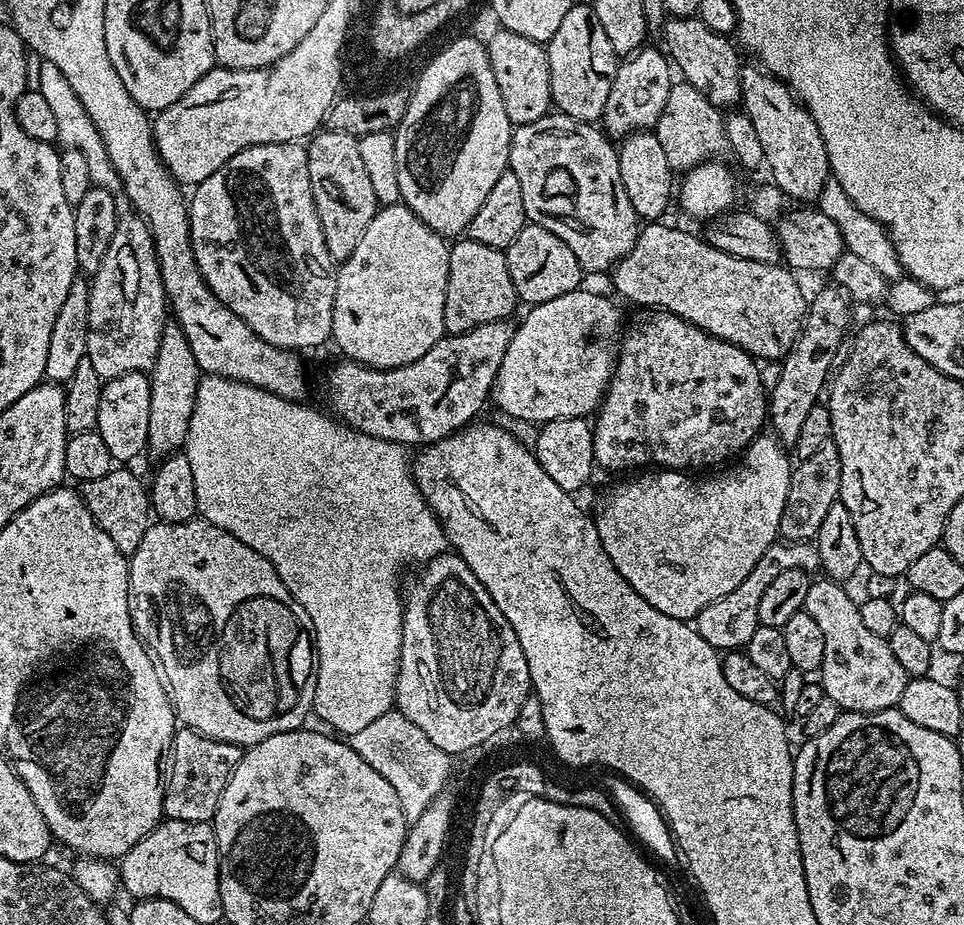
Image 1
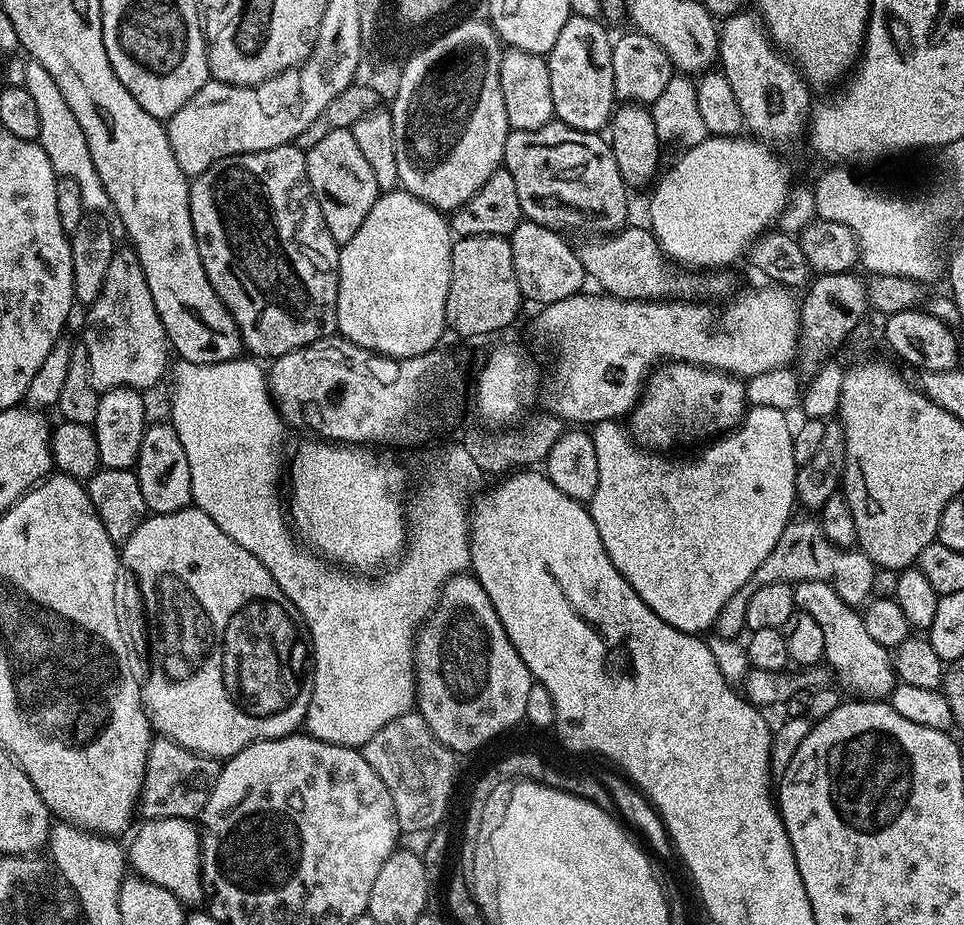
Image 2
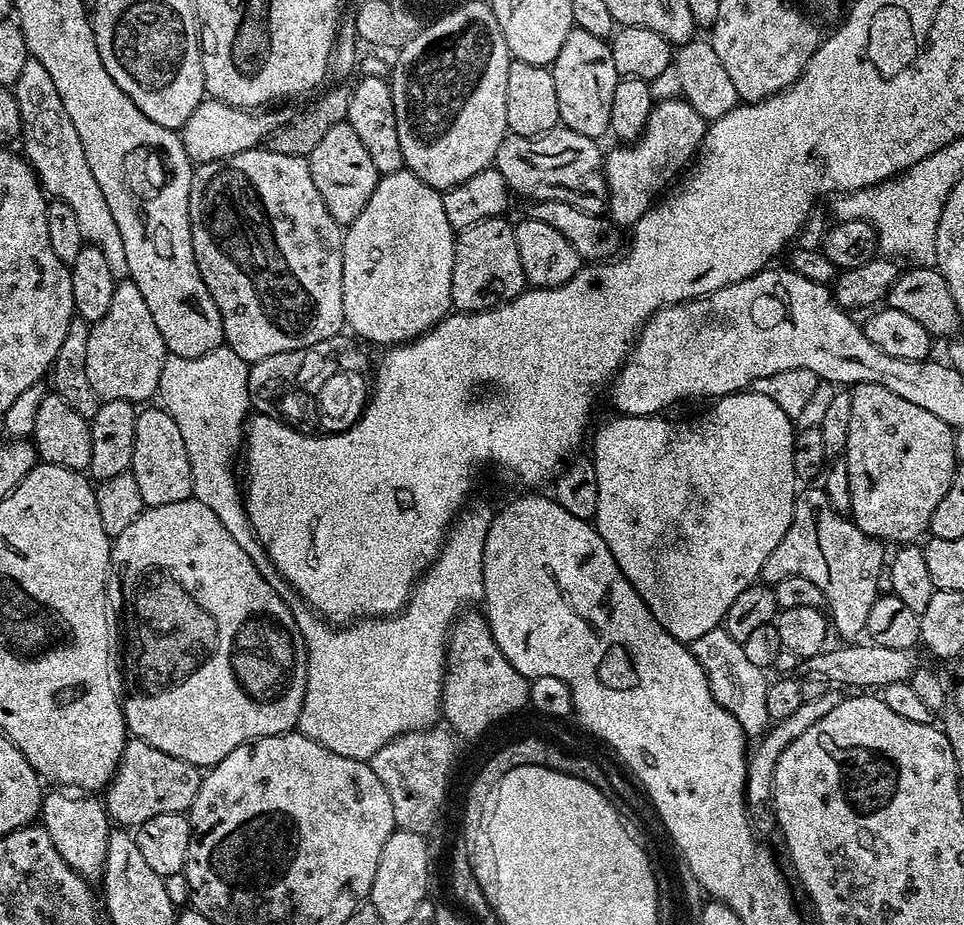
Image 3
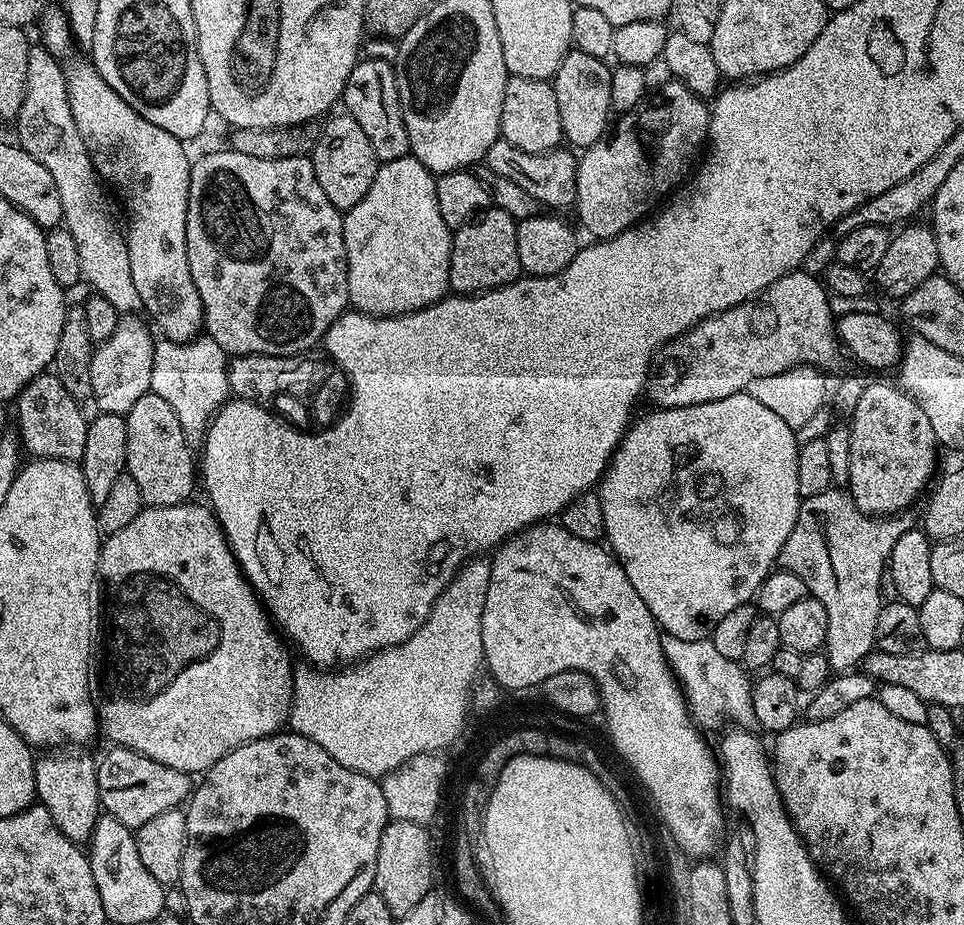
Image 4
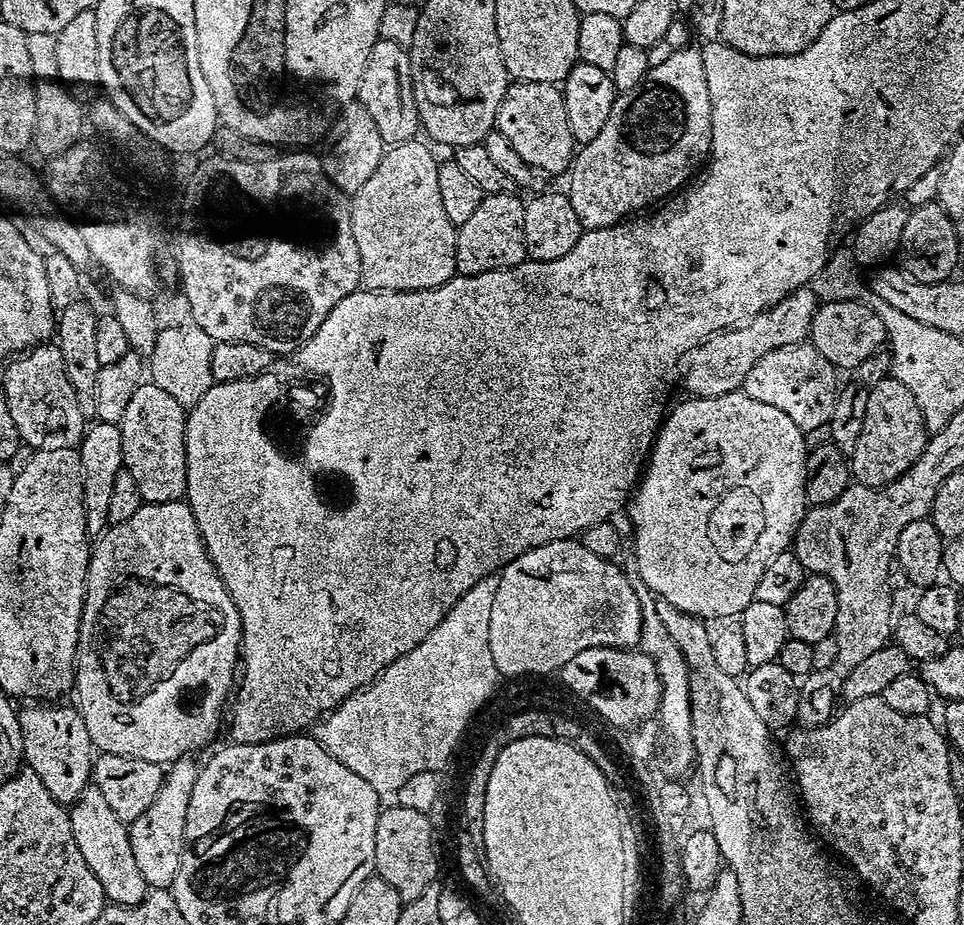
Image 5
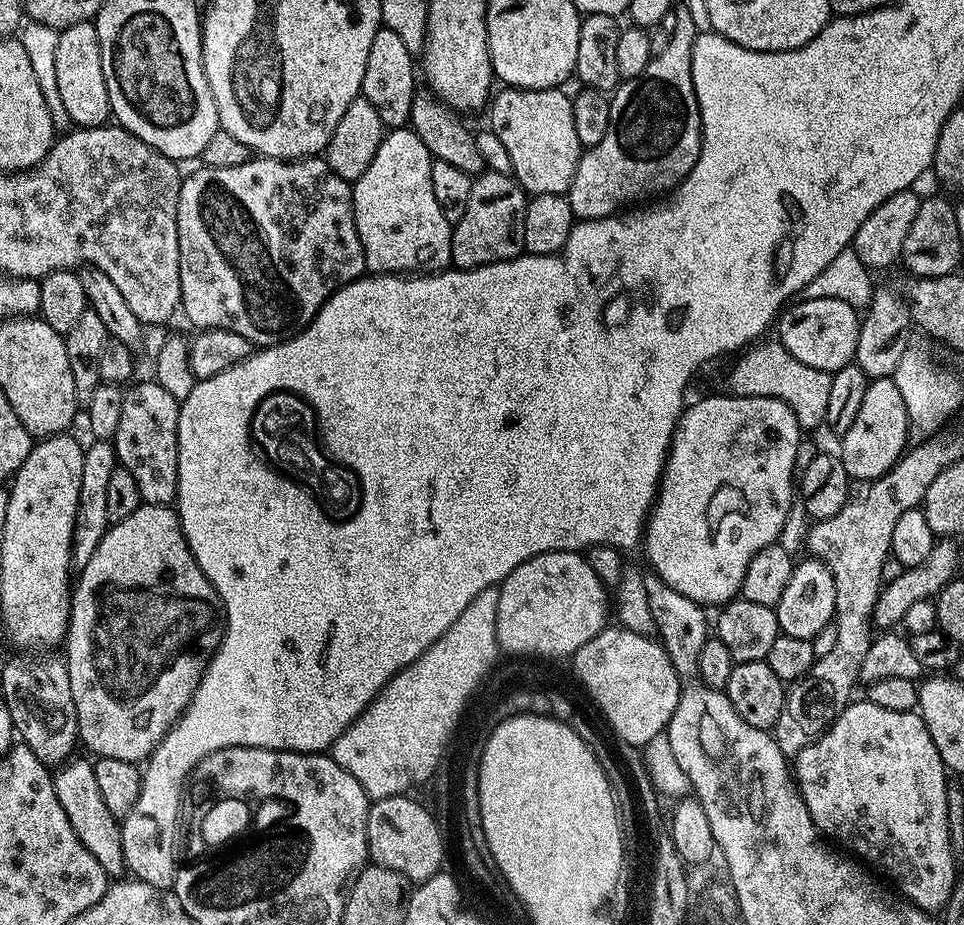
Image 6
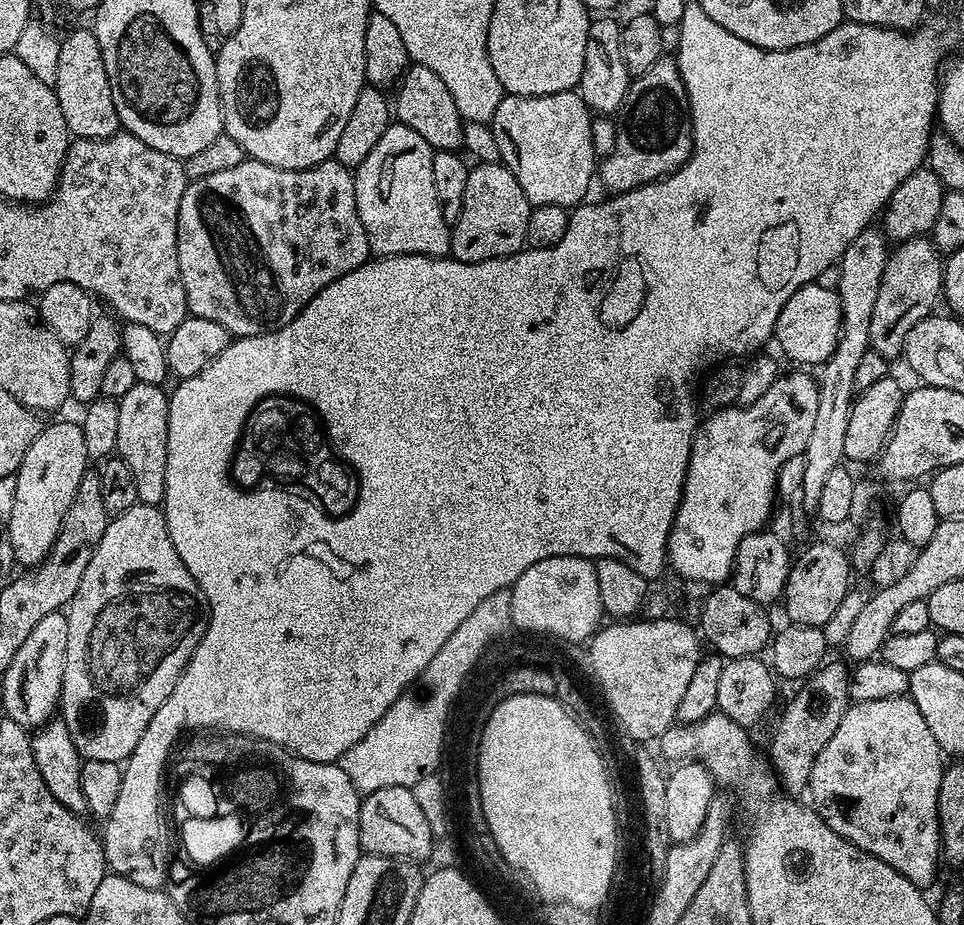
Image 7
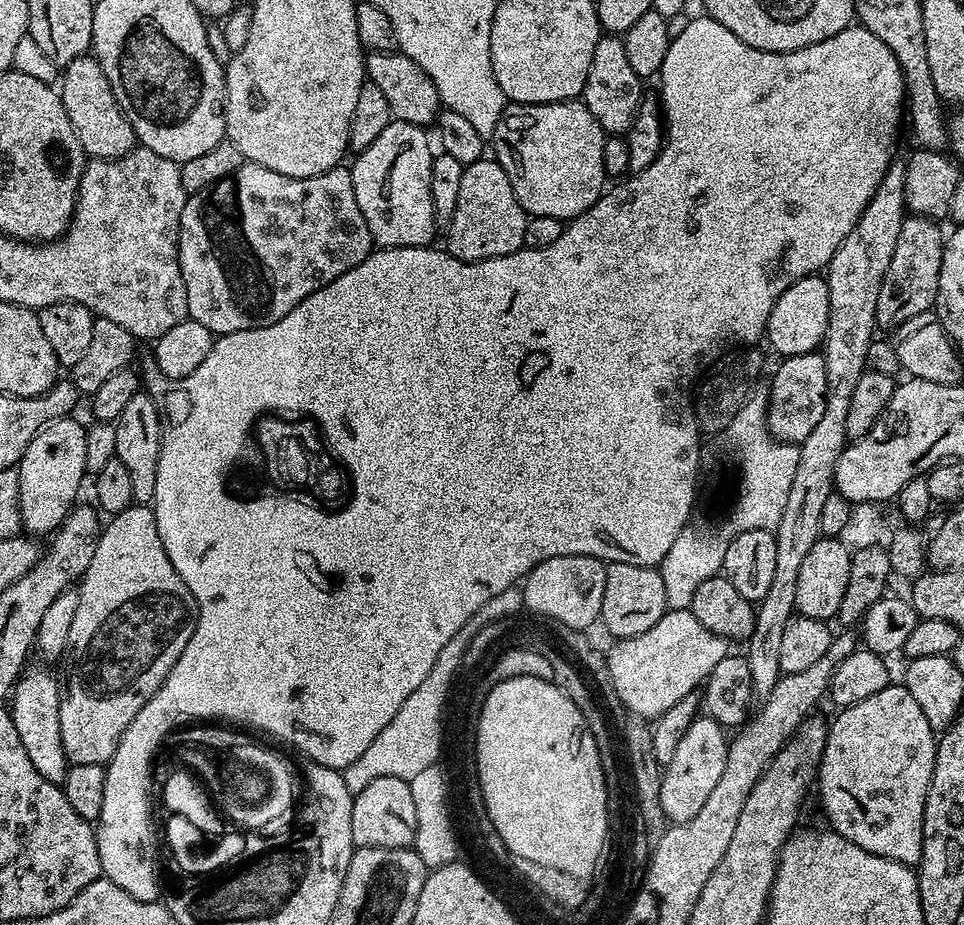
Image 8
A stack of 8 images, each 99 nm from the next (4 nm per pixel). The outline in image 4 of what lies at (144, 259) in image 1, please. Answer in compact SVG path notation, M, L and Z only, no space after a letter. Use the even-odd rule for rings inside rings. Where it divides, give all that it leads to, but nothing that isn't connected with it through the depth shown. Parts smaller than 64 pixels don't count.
M121 319L108 340L95 345L90 362L90 382L94 385L94 402L101 412L113 412L124 416L152 387L154 350L156 344L148 333L149 325L143 319ZM144 324L145 325L144 325ZM148 327L148 328L147 328Z

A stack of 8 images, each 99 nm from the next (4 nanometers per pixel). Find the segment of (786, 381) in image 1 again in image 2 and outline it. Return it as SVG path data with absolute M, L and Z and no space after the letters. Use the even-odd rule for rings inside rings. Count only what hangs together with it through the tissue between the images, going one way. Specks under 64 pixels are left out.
M855 271L851 272L826 272L817 275L809 283L806 291L800 300L800 346L798 349L798 365L801 373L812 374L833 354L832 351L840 343L847 341L851 332L864 317L868 315L868 285L863 275L856 276Z

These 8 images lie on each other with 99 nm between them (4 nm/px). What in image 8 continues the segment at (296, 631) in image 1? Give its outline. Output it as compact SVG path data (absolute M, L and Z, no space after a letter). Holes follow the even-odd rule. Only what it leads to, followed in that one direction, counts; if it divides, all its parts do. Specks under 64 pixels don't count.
M133 503L131 508L122 510L117 516L111 517L103 525L100 537L98 538L98 550L94 550L94 558L90 561L90 566L86 574L78 581L78 610L74 610L74 622L70 622L70 634L68 635L68 649L66 661L68 660L68 685L65 683L62 688L62 699L60 702L60 729L62 730L62 746L66 750L66 758L69 765L74 764L103 764L107 765L111 760L122 734L134 722L138 710L150 702L150 698L166 682L174 662L186 650L186 642L196 629L196 599L194 594L190 594L190 586L182 582L178 570L174 570L174 562L166 554L162 546L162 538L156 529L156 514L151 507L143 504Z

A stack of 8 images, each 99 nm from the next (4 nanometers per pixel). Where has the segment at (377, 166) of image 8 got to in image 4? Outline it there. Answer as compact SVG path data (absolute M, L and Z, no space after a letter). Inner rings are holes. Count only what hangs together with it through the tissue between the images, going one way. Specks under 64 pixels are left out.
M409 154L398 158L397 160L385 160L379 165L374 174L374 182L370 182L370 190L366 190L366 198L362 198L362 202L358 202L354 207L347 209L343 213L344 217L344 245L346 246L346 258L348 259L348 299L351 307L357 312L367 312L370 316L401 316L404 312L417 312L420 308L425 308L434 303L435 300L443 300L448 287L448 271L450 270L450 254L452 253L453 229L446 226L446 222L442 222L442 214L438 211L438 194L436 193L436 176L426 166L422 166L422 162L418 162L415 156Z

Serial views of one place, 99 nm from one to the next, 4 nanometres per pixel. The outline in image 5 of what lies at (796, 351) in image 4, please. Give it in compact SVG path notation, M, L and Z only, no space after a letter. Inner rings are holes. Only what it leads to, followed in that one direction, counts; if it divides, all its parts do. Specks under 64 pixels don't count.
M808 286L797 288L791 295L756 316L722 332L715 332L696 348L690 349L686 357L688 369L684 372L684 388L689 397L721 396L737 391L751 367L764 354L778 347L801 343L812 331L812 315L818 307L818 299Z

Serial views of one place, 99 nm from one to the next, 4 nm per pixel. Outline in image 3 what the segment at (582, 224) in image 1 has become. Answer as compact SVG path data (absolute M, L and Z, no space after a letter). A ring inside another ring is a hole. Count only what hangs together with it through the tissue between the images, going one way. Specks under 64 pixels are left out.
M563 126L550 129L541 136L507 135L498 146L494 166L506 178L509 189L529 201L553 200L570 202L581 212L600 214L605 211L608 184L604 180L605 153L595 139Z

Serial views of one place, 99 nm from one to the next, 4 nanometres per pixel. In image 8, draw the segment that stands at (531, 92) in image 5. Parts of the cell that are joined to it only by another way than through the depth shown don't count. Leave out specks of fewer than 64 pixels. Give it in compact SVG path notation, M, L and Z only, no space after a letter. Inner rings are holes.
M579 99L550 102L549 104L514 104L505 107L502 118L490 138L490 152L497 162L506 170L510 186L514 186L514 198L529 216L558 218L565 222L581 216L606 191L606 177L602 150L606 133L602 126L590 114L590 110Z

